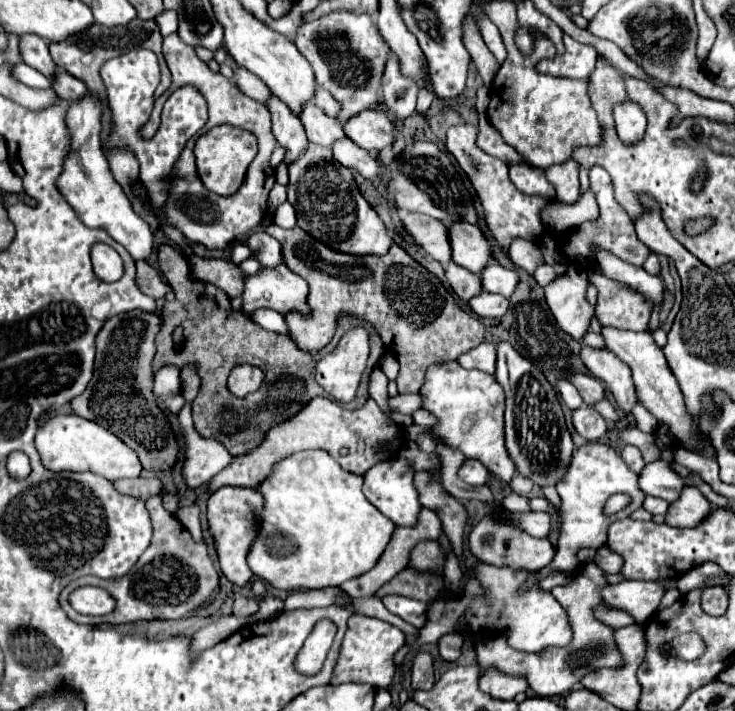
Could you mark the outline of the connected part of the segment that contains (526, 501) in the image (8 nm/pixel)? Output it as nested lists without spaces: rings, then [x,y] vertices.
[[[512,493],[504,499],[504,507],[508,511],[532,511],[530,497],[522,497],[522,495],[516,495],[516,493]]]

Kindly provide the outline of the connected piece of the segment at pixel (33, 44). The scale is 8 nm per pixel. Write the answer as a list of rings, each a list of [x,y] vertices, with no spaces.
[[[20,35],[18,37],[18,45],[20,45],[20,55],[22,61],[34,69],[38,69],[40,73],[44,73],[46,77],[52,77],[56,67],[54,61],[50,59],[50,51],[48,51],[48,43],[46,39],[40,39],[38,35]]]

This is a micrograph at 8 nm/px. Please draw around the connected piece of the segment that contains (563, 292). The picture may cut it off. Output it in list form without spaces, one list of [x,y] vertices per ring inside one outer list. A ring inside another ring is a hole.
[[[568,267],[564,275],[558,275],[552,283],[544,287],[546,303],[556,317],[558,325],[572,335],[582,339],[590,327],[590,317],[594,307],[586,301],[588,275],[584,267]]]

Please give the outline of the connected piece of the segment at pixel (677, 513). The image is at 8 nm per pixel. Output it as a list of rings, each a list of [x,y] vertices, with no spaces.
[[[686,487],[680,499],[670,503],[670,511],[666,513],[666,523],[674,527],[698,527],[712,515],[712,511],[714,507],[696,487]]]

